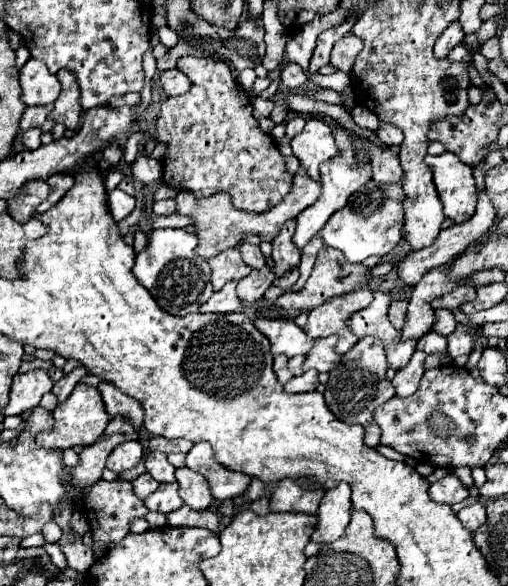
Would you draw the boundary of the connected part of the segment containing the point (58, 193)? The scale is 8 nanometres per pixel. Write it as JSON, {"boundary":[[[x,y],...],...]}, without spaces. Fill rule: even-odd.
{"boundary":[[[58,173],[56,177],[48,179],[48,185],[52,185],[52,197],[48,197],[48,201],[44,201],[40,205],[38,213],[44,213],[48,207],[56,205],[68,193],[68,189],[74,185],[74,177],[70,173]]]}

